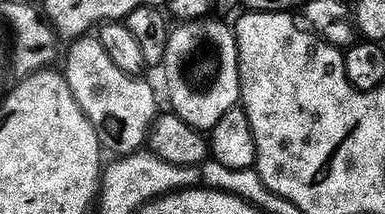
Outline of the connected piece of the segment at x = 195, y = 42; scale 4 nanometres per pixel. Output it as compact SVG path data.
M199 21L171 30L164 64L173 114L203 133L209 133L224 113L239 106L242 97L238 39L229 26L226 28L222 23L210 22Z

